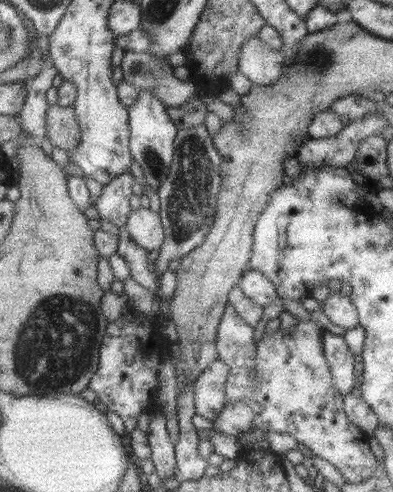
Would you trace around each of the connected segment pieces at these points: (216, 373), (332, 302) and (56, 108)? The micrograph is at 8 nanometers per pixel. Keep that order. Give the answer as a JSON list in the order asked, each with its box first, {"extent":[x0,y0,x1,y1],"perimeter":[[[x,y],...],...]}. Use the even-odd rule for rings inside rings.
[{"extent":[194,359,230,423],"perimeter":[[[220,359],[201,374],[194,384],[197,415],[212,423],[217,420],[227,405],[226,386],[229,374],[230,367]]]},{"extent":[321,293,360,331],"perimeter":[[[331,293],[321,307],[321,311],[327,316],[333,325],[349,331],[360,325],[358,308],[352,302],[351,295]]]},{"extent":[47,102,83,151],"perimeter":[[[56,102],[47,114],[47,130],[53,146],[73,151],[83,139],[74,106],[63,107]]]}]

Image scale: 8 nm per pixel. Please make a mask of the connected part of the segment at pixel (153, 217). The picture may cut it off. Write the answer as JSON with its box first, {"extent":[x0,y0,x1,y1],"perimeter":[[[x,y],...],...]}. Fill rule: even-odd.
{"extent":[125,207,165,250],"perimeter":[[[139,207],[131,211],[125,225],[131,238],[147,250],[160,250],[165,243],[165,226],[160,213],[149,208]]]}

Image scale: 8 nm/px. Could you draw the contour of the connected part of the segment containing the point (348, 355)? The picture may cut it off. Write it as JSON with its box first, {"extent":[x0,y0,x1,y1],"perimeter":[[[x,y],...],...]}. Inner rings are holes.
{"extent":[324,332,360,396],"perimeter":[[[331,332],[324,333],[325,353],[329,367],[336,381],[336,388],[347,396],[358,385],[355,364],[360,360],[350,350],[344,336],[335,336]]]}

